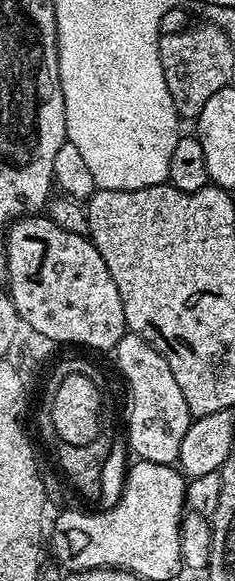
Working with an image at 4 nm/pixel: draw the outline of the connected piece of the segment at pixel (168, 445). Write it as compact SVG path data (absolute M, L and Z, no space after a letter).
M132 333L118 341L116 355L117 367L125 374L125 383L129 386L128 450L132 454L134 451L137 459L176 464L191 416L187 401L183 401L183 392L175 381L175 373L171 373L171 365L167 365L165 358L151 344Z

